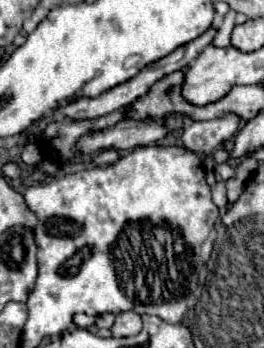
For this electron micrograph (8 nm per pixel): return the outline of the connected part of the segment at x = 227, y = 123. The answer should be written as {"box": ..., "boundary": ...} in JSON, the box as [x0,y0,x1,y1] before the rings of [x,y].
{"box":[181,112,239,156],"boundary":[[[229,112],[227,116],[215,120],[191,122],[183,130],[181,142],[189,152],[195,152],[199,156],[211,156],[217,148],[221,148],[221,142],[233,138],[237,130],[239,130],[239,116]]]}

